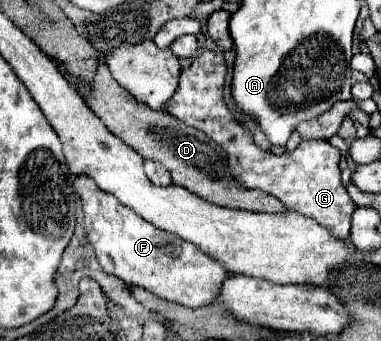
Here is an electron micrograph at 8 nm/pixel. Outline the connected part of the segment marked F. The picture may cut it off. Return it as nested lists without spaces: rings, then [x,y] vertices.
[[[74,176],[74,192],[84,208],[84,230],[96,258],[106,274],[118,276],[126,284],[136,284],[148,292],[190,308],[212,304],[224,276],[230,276],[218,262],[204,256],[196,246],[158,230],[130,208],[124,208],[112,194],[102,192],[90,176]]]

